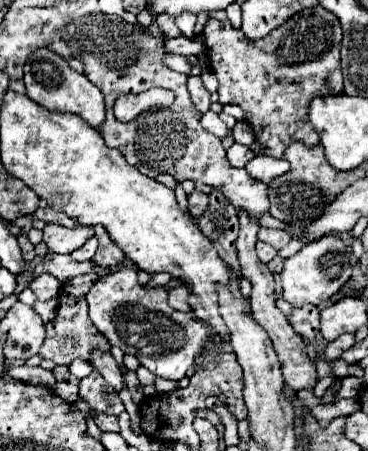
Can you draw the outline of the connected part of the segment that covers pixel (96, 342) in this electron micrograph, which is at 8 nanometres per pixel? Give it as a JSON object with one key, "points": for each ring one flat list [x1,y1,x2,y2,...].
{"points":[[90,272,90,274,82,274,72,278,70,282,64,282,60,288,60,308,58,308,58,316,54,322,46,324,46,340,40,348,40,356,52,360,56,365,69,365,74,358,86,358,92,354,92,350,100,348,100,350,110,350,110,344,106,342,106,338,102,334,98,334,98,330,94,330,94,324,88,318,88,304,86,304,86,294,90,290,90,286,98,280,98,274]]}

